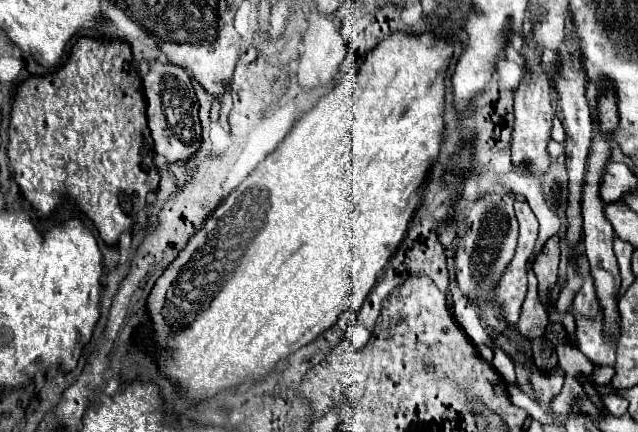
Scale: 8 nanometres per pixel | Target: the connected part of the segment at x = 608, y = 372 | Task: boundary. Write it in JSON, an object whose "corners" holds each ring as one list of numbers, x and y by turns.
{"corners":[[594,367,592,371,592,383,594,385,608,385,614,377,614,367]]}

